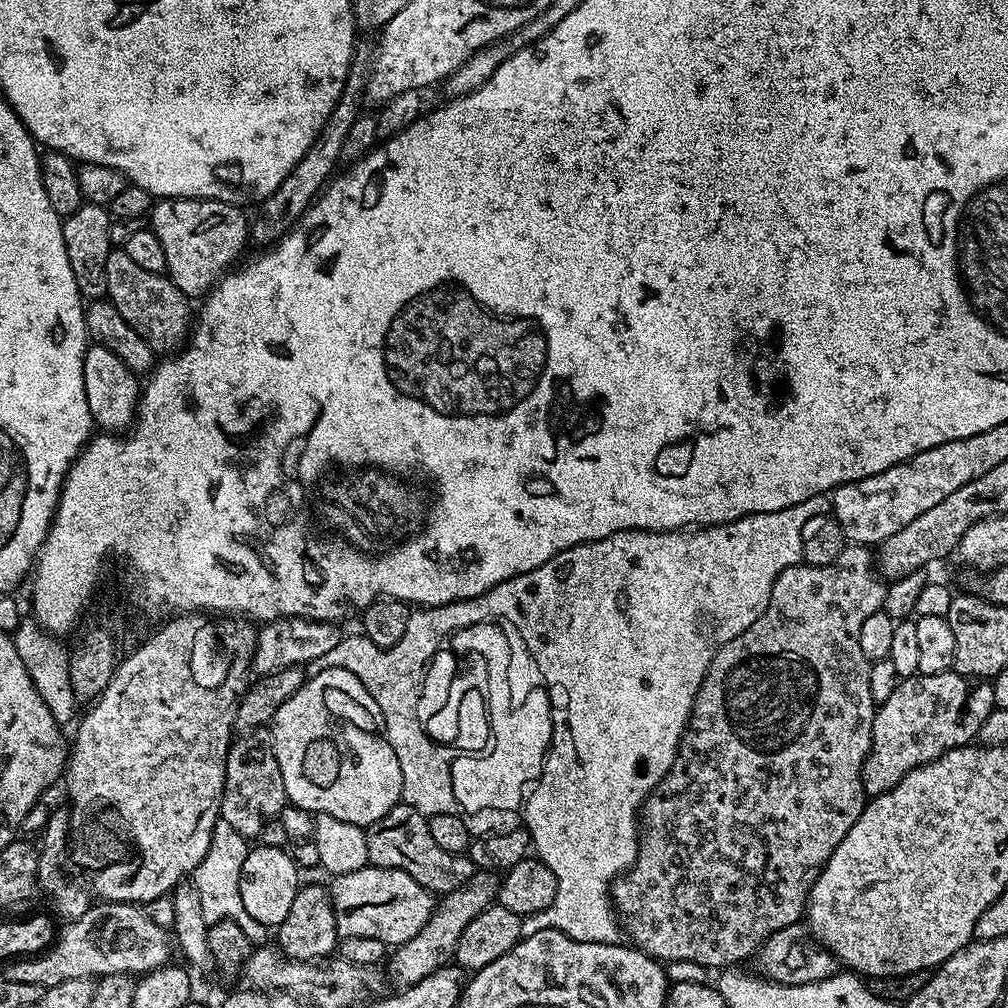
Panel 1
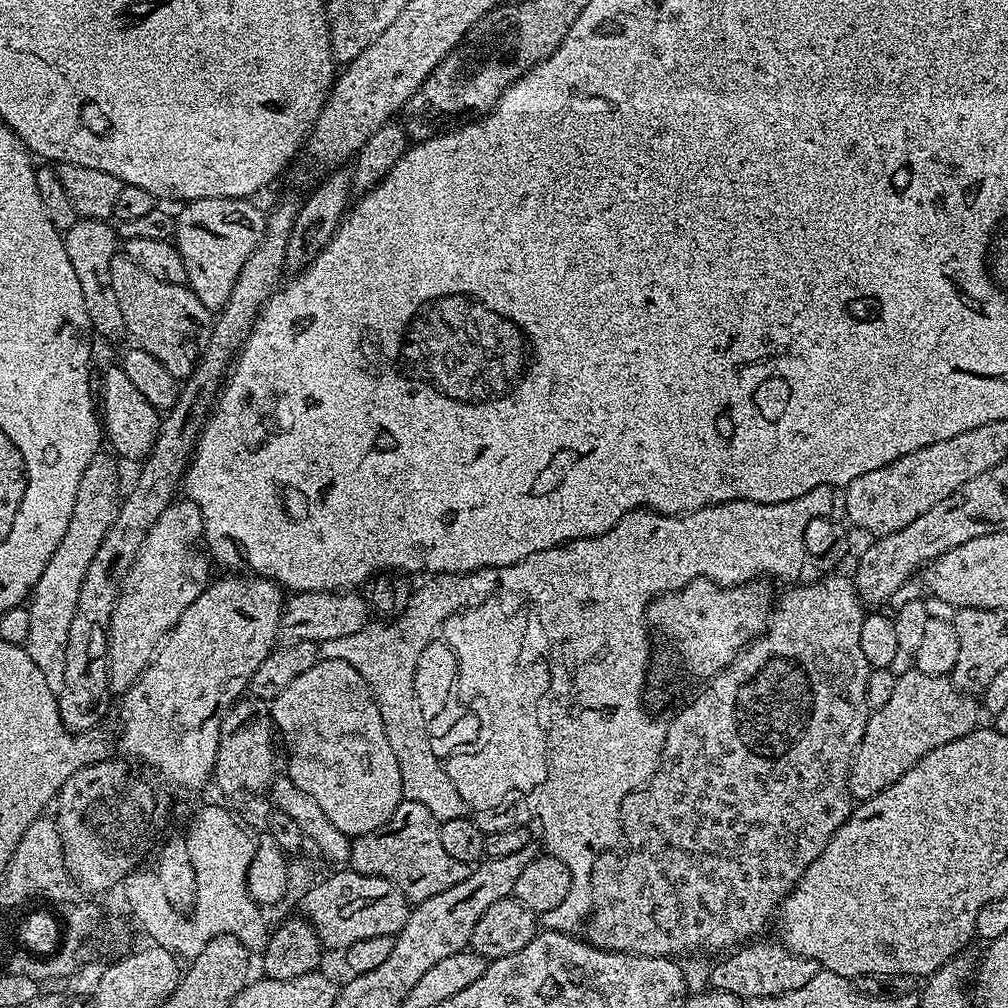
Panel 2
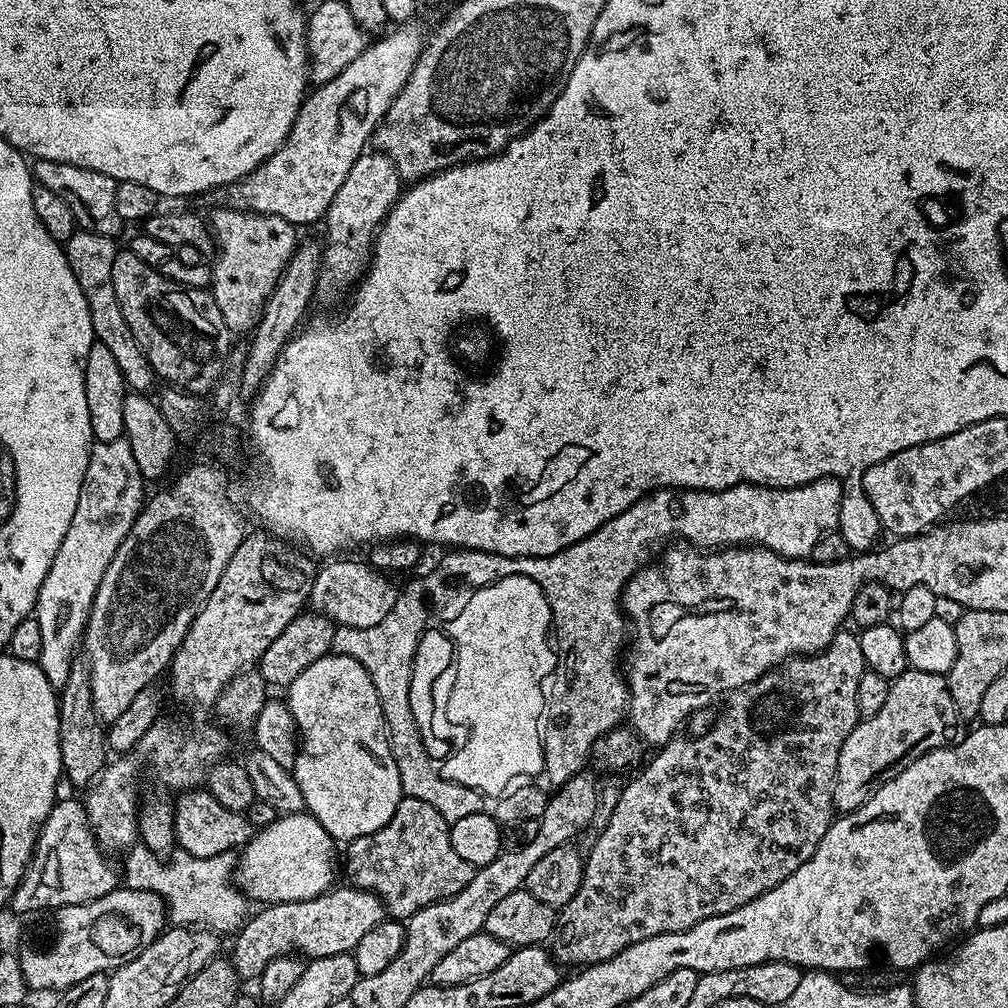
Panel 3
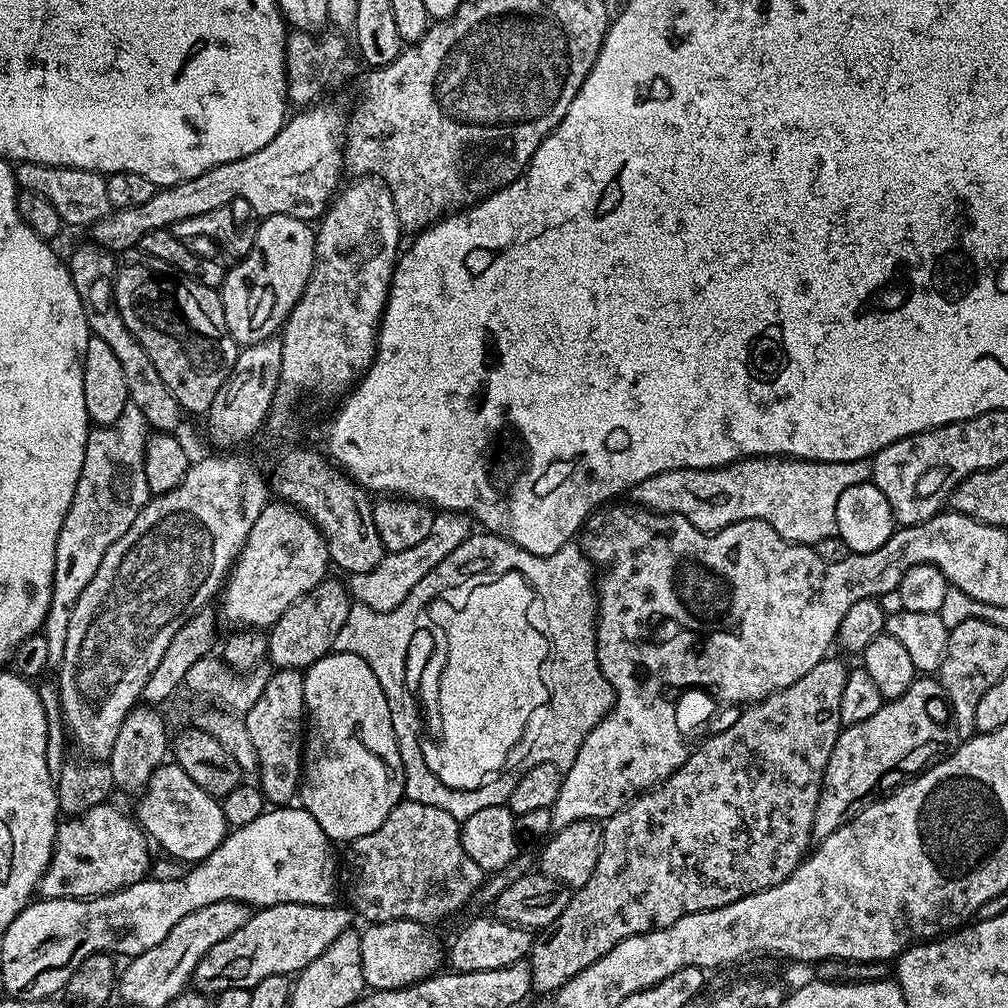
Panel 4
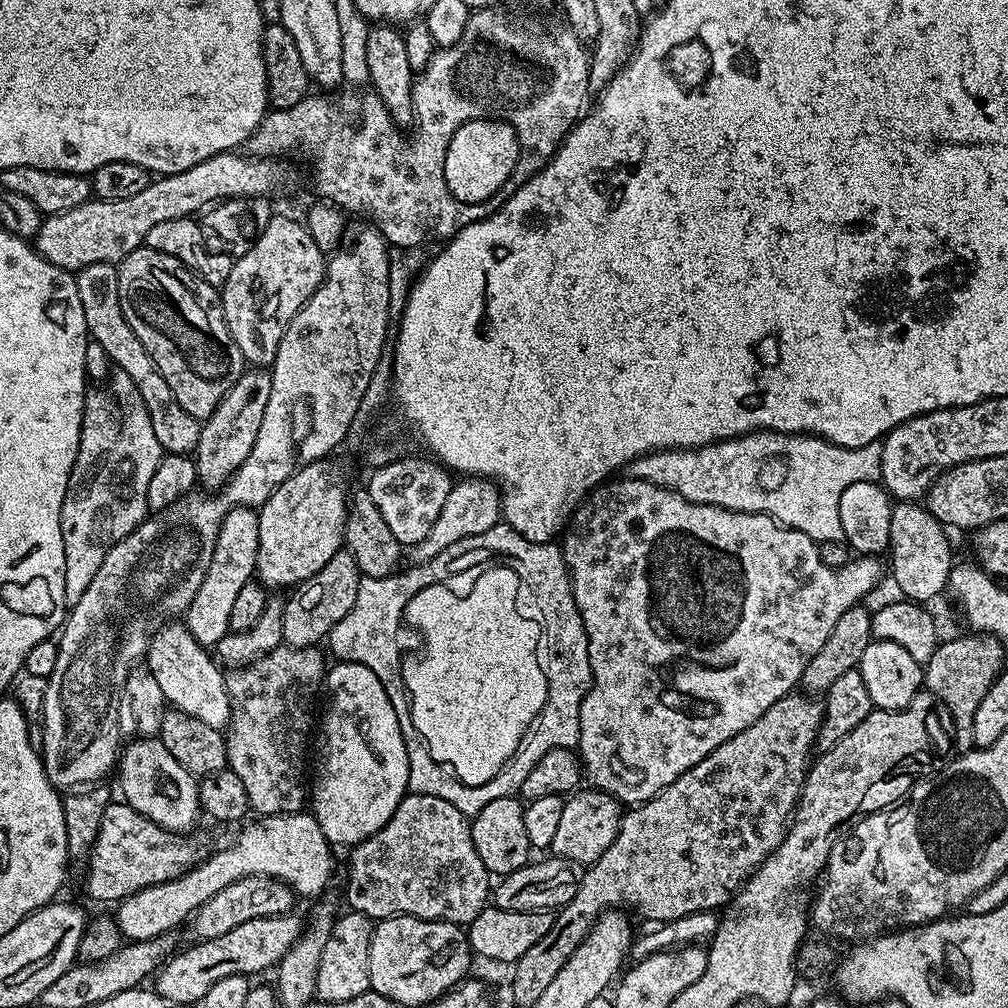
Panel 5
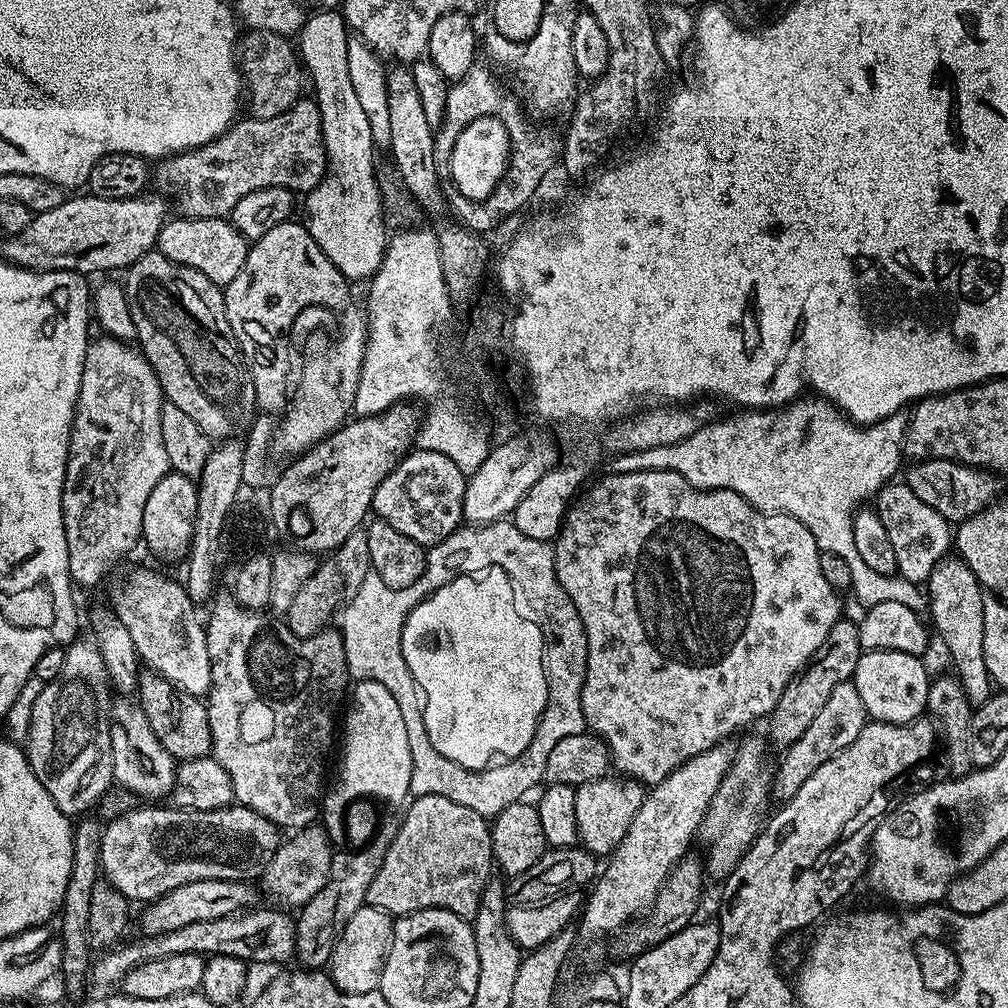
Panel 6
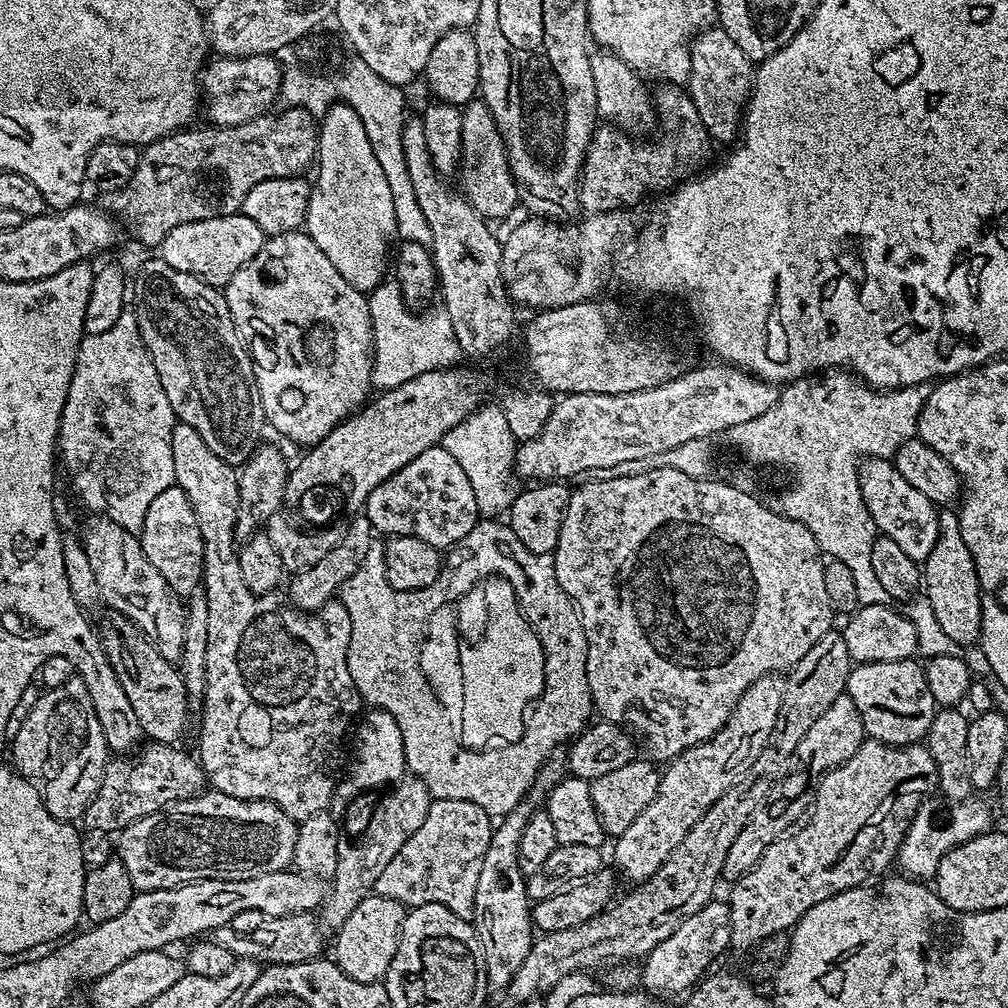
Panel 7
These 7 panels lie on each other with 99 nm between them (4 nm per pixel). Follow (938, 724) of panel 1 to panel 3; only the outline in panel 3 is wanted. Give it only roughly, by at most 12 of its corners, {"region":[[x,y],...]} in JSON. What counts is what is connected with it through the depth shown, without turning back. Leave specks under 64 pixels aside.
{"region":[[909,668],[838,750],[835,811],[858,810],[965,735],[947,679]]}

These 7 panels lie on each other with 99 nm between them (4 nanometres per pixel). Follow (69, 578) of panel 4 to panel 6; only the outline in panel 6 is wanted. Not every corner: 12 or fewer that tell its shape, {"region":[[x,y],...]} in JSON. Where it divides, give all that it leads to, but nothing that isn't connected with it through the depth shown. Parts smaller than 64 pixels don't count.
{"region":[[93,339],[66,466],[68,577],[141,543],[170,470],[144,353]]}

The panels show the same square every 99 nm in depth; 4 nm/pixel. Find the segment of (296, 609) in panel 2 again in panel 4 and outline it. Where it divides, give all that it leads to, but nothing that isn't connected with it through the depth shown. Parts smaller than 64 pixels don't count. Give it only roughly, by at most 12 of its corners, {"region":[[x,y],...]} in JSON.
{"region":[[437,511],[430,534],[347,577],[353,601],[375,612],[406,594],[473,535],[465,513]]}

